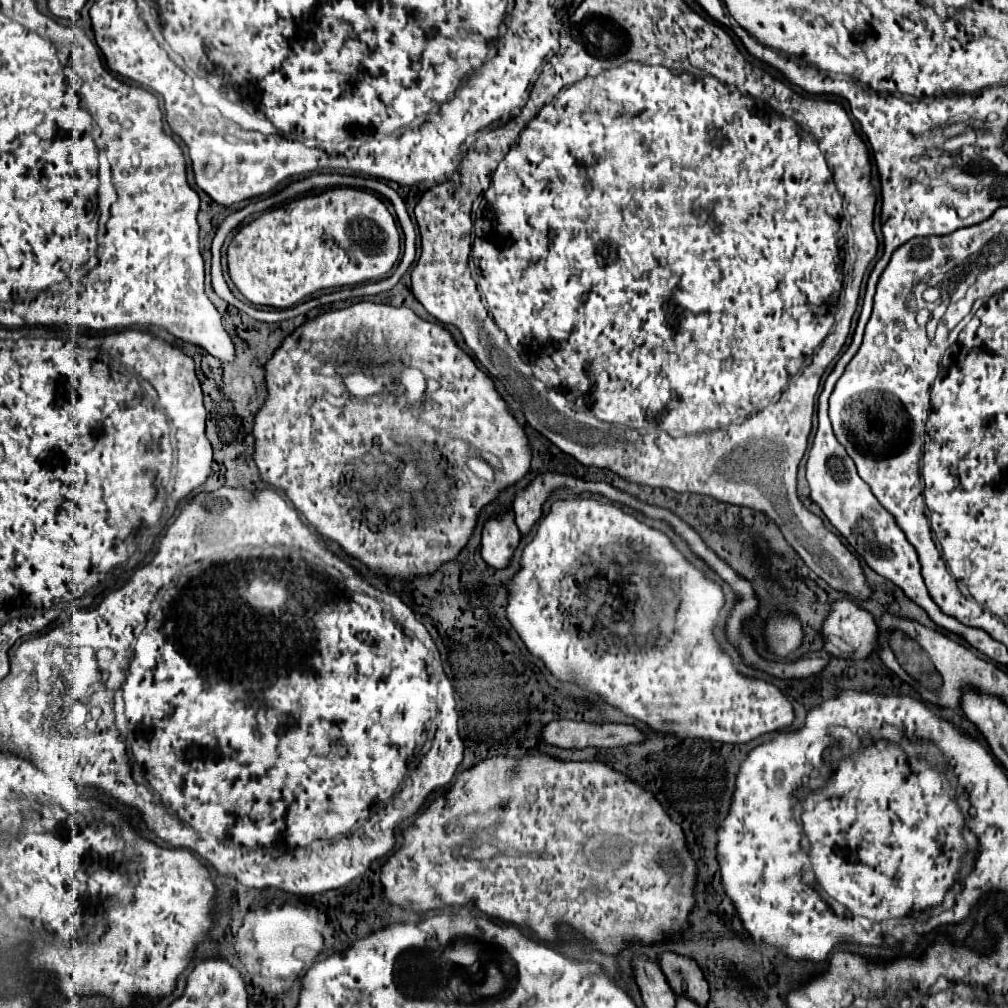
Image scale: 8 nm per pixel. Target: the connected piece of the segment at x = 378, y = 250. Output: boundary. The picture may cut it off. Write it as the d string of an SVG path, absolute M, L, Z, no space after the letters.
M330 188L330 190L324 190L324 192L314 194L314 196L304 196L304 198L292 200L286 206L282 206L282 208L268 210L260 218L256 218L254 222L242 226L240 232L234 236L232 244L228 246L228 272L230 272L230 278L236 284L236 288L252 304L256 304L256 306L272 306L272 308L284 310L284 308L298 306L300 302L304 302L304 298L310 298L312 294L322 292L322 290L336 290L336 288L342 288L342 286L356 286L356 284L366 284L366 282L372 282L372 280L380 280L380 278L384 278L384 274L388 274L392 270L392 266L396 264L398 256L400 256L400 234L398 234L396 222L394 222L392 214L388 212L386 204L376 194L366 192L366 190L358 190L358 188Z

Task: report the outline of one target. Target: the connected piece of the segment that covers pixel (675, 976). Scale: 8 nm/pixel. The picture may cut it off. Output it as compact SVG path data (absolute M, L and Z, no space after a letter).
M662 952L658 956L658 962L660 962L674 994L684 994L684 996L692 998L694 1002L698 1002L700 1006L708 1004L708 1000L710 1000L708 982L704 978L700 966L696 964L696 960L692 960L690 956L674 954L674 952Z

